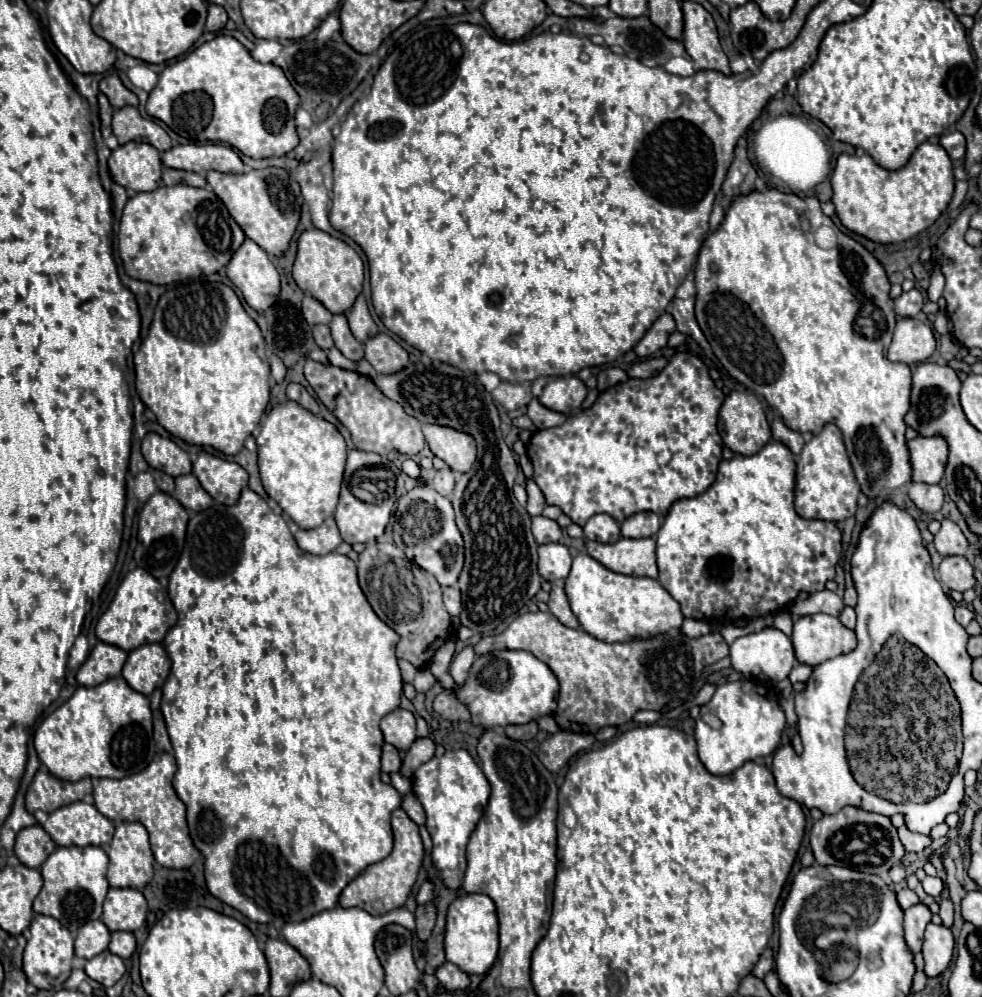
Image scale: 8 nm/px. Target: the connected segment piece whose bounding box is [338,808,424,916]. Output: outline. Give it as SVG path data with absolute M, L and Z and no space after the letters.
M398 808L392 812L392 830L394 830L394 850L388 858L380 860L378 864L368 866L364 874L354 878L346 890L340 894L338 904L342 908L362 908L372 916L380 916L380 902L382 902L382 912L390 912L396 908L402 908L412 894L412 888L418 880L422 858L424 858L424 846L422 838L418 832L418 826L410 820L410 816Z

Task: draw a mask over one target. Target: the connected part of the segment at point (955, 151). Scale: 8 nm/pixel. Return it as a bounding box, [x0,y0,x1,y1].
[940,132,966,160]

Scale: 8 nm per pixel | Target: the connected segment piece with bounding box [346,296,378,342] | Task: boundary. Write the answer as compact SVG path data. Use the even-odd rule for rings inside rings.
M358 296L352 312L346 318L348 318L350 330L352 330L352 334L358 342L366 342L368 338L374 338L378 334L378 326L376 326L376 322L372 320L372 316L368 312L364 296Z

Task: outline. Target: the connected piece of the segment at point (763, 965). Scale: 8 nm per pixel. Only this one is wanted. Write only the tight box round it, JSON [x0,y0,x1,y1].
[752,948,774,978]

